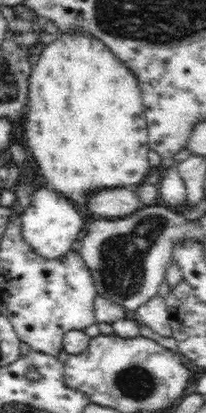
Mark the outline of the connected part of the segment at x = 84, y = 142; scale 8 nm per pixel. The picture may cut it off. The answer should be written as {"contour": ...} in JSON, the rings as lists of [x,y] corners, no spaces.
{"contour":[[[72,31],[71,33],[62,33],[58,40],[44,44],[41,53],[36,56],[32,64],[31,73],[29,76],[29,91],[27,94],[27,105],[30,111],[27,116],[24,116],[23,125],[26,128],[26,148],[30,149],[30,154],[34,157],[36,164],[40,167],[40,171],[46,179],[47,186],[54,191],[58,191],[60,195],[64,195],[82,209],[86,215],[89,215],[87,208],[87,196],[94,191],[103,188],[118,188],[128,187],[132,189],[138,188],[143,180],[152,173],[154,168],[148,162],[147,147],[147,122],[144,118],[144,105],[141,97],[141,86],[138,84],[138,79],[130,72],[130,69],[122,62],[102,41],[90,35],[86,31]]]}

